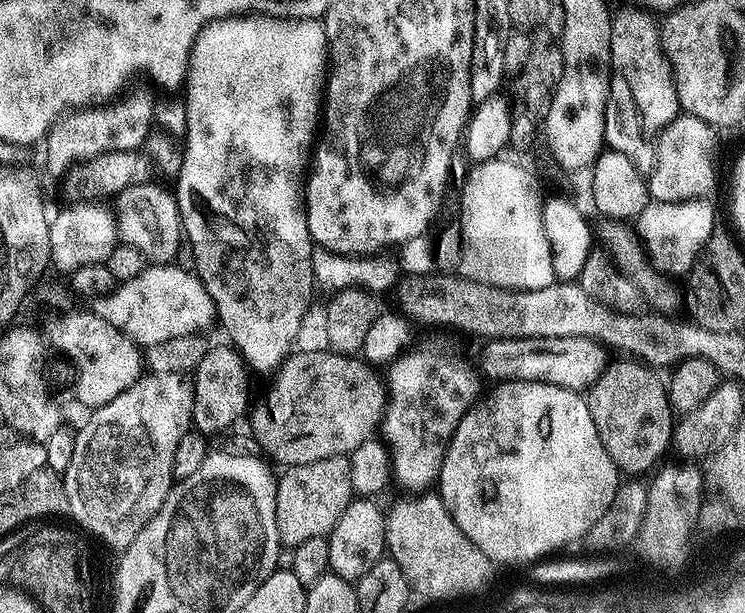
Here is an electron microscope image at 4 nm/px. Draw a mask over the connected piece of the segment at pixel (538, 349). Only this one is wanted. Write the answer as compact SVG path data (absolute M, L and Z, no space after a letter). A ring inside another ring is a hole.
M586 337L489 339L480 352L479 371L492 382L533 380L583 393L592 387L609 363L605 346Z

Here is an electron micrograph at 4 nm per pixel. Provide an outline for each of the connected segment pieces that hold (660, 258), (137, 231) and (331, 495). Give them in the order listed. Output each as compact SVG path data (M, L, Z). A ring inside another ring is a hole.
M707 199L682 202L652 200L636 216L635 235L642 241L644 254L657 272L669 278L684 278L692 271L694 262L700 257L700 252L717 227L716 212L708 203Z
M157 182L132 184L118 193L114 203L116 235L123 243L142 250L145 261L153 264L170 264L177 259L182 241L185 239L184 227L180 221L180 211L176 197Z
M348 456L322 458L322 462L294 464L283 469L276 482L276 521L281 545L293 549L306 538L327 536L342 510L354 499Z

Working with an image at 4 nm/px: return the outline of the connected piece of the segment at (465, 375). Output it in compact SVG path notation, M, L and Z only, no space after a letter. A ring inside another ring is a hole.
M416 351L405 353L386 368L390 397L388 407L384 410L382 434L392 453L395 483L397 485L400 483L404 490L424 490L427 489L424 488L427 484L437 483L440 467L444 461L448 443L452 441L454 430L482 392L481 377L474 368L472 370L456 360L447 360L444 356L435 356L432 352Z

